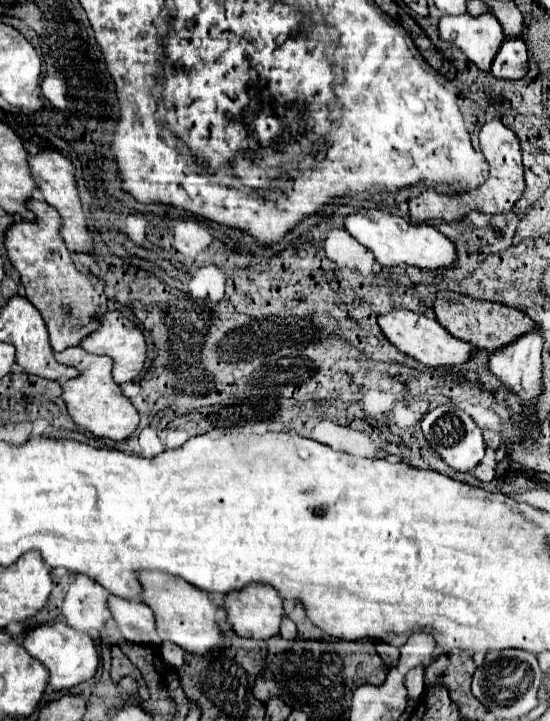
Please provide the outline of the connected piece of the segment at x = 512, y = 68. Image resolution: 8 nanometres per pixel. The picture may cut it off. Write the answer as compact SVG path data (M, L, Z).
M507 38L493 62L491 74L501 80L521 80L529 70L527 46L523 40Z

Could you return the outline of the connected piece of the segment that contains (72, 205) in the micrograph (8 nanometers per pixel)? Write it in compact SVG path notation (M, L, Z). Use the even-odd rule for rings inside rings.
M43 148L37 154L29 154L29 170L43 194L43 200L51 208L55 208L61 216L61 236L63 236L63 242L67 244L67 248L71 252L75 252L75 250L89 252L93 248L93 232L89 232L85 226L85 214L83 214L81 202L79 202L79 192L77 192L77 184L75 184L75 168L73 168L71 160L61 156L57 150Z

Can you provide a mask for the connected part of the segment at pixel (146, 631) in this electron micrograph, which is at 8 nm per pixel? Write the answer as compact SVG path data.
M109 594L107 602L109 602L109 612L117 622L117 628L125 642L147 645L157 642L158 633L149 606L113 594Z

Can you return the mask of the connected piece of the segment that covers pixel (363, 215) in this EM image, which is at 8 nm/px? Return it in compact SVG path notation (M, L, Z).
M369 208L369 210L359 210L353 216L345 218L345 228L357 242L361 242L367 250L375 254L375 260L381 266L407 264L421 270L441 270L441 268L453 270L455 268L455 260L457 260L455 244L433 226L427 226L427 224L413 226L407 220L393 216L385 210Z

